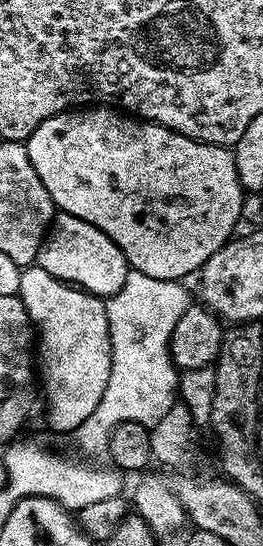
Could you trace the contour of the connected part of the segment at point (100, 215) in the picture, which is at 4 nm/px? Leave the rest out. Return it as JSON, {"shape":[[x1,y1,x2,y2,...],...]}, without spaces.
{"shape":[[83,106,78,110,68,110,41,122,37,130,25,142,29,162,33,162,33,170,37,170,37,178,49,190,51,201,55,203,56,209,68,212,77,218,89,221,97,226,111,241,116,244,125,254,128,265,134,271,141,274,149,274,149,278,165,278,166,280,182,281,183,276,190,272,198,273,203,263,217,250,221,250,228,240,232,239,235,223,243,212,243,199,245,193,239,185,239,175,235,165,235,157,226,148,218,148,216,144,203,144,200,140,194,140,188,136,182,136,171,128,153,123,152,120,141,120,130,114,124,114,110,106]]}

